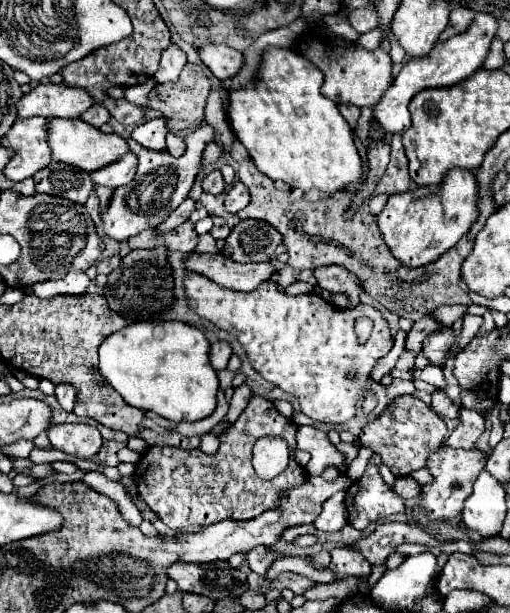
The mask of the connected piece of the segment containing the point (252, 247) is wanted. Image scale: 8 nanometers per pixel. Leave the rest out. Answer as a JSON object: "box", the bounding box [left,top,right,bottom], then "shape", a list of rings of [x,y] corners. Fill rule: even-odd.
{"box":[223,219,283,263],"shape":[[[243,219],[239,225],[231,229],[223,255],[239,263],[271,261],[275,255],[275,249],[281,243],[283,243],[283,237],[271,223]]]}

